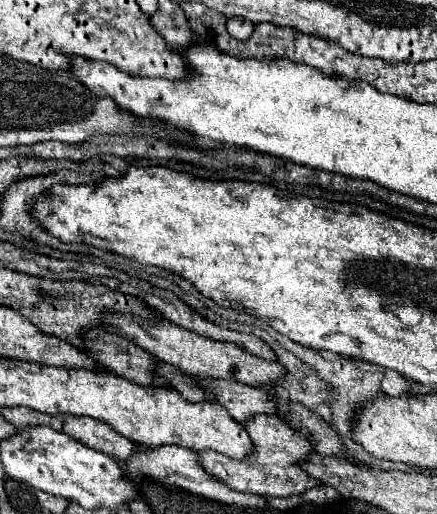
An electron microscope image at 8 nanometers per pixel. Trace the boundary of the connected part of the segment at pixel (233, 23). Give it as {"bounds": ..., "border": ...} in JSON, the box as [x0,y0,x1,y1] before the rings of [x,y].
{"bounds":[227,17,255,39],"border":[[[231,17],[227,21],[227,31],[235,37],[235,39],[249,39],[251,37],[251,31],[255,29],[255,25],[243,17]]]}

